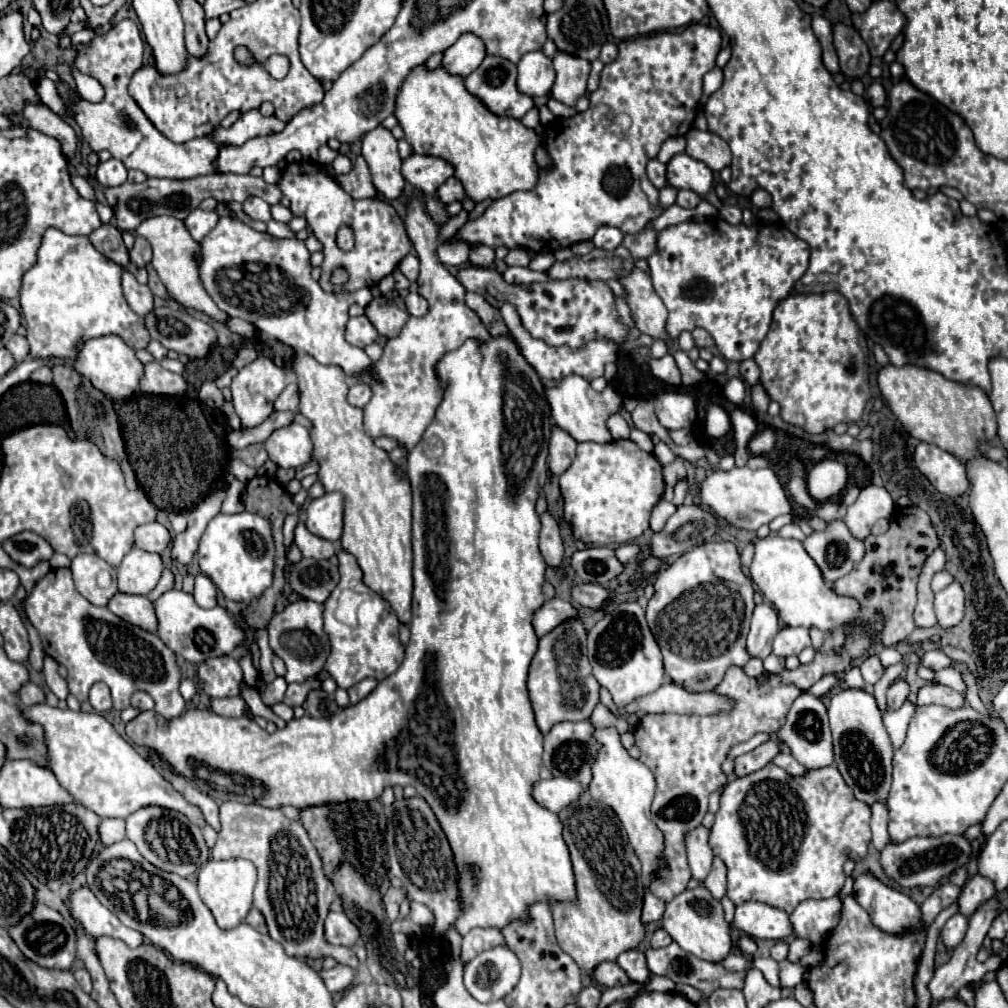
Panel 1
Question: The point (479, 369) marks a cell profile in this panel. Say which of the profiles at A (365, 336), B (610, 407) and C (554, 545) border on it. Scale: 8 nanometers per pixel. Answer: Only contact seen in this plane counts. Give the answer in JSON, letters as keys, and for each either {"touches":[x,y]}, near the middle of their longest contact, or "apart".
{"A":"apart","B":{"touches":[549,406]},"C":{"touches":[538,542]}}

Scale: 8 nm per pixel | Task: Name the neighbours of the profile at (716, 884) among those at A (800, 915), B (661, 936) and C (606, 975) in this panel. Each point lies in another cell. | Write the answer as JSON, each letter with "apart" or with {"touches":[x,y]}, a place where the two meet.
{"A":"apart","B":"apart","C":"apart"}

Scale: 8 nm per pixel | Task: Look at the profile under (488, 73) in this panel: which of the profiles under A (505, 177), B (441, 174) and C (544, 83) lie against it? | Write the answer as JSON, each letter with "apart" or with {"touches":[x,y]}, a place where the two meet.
{"A":{"touches":[486,105]},"B":"apart","C":{"touches":[516,84]}}

